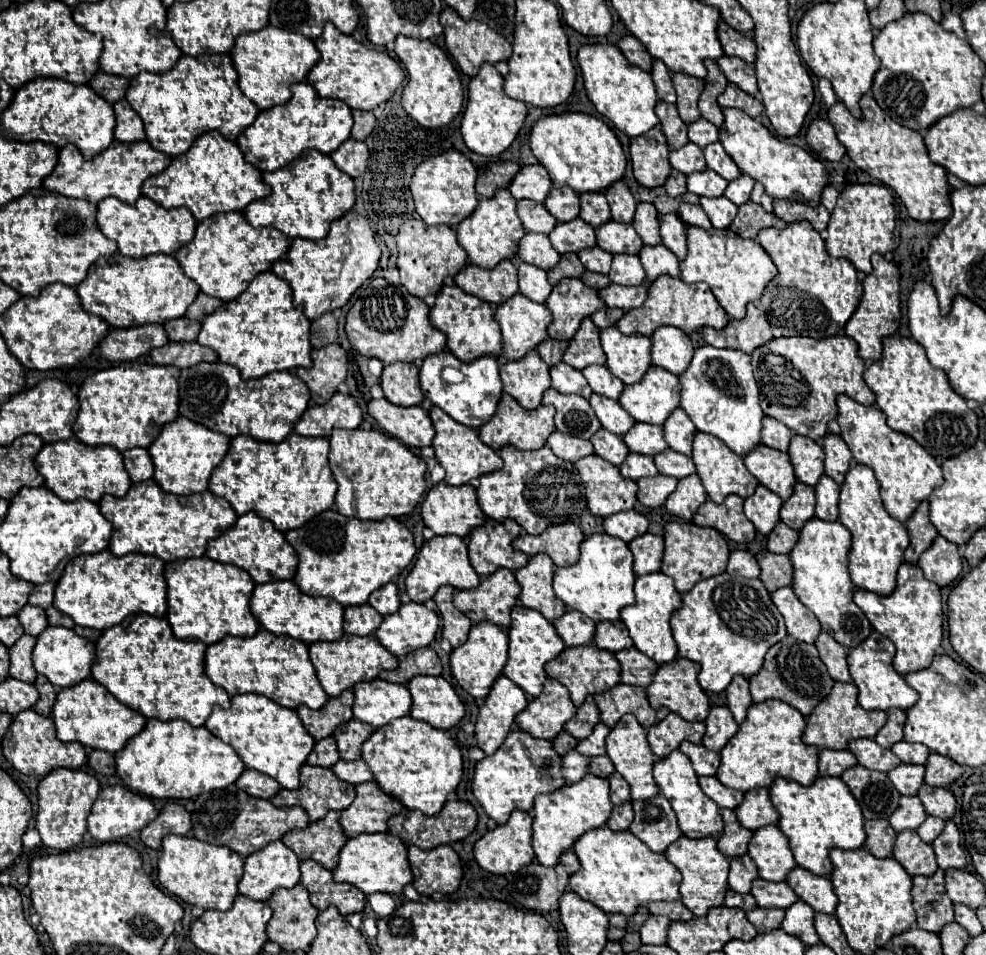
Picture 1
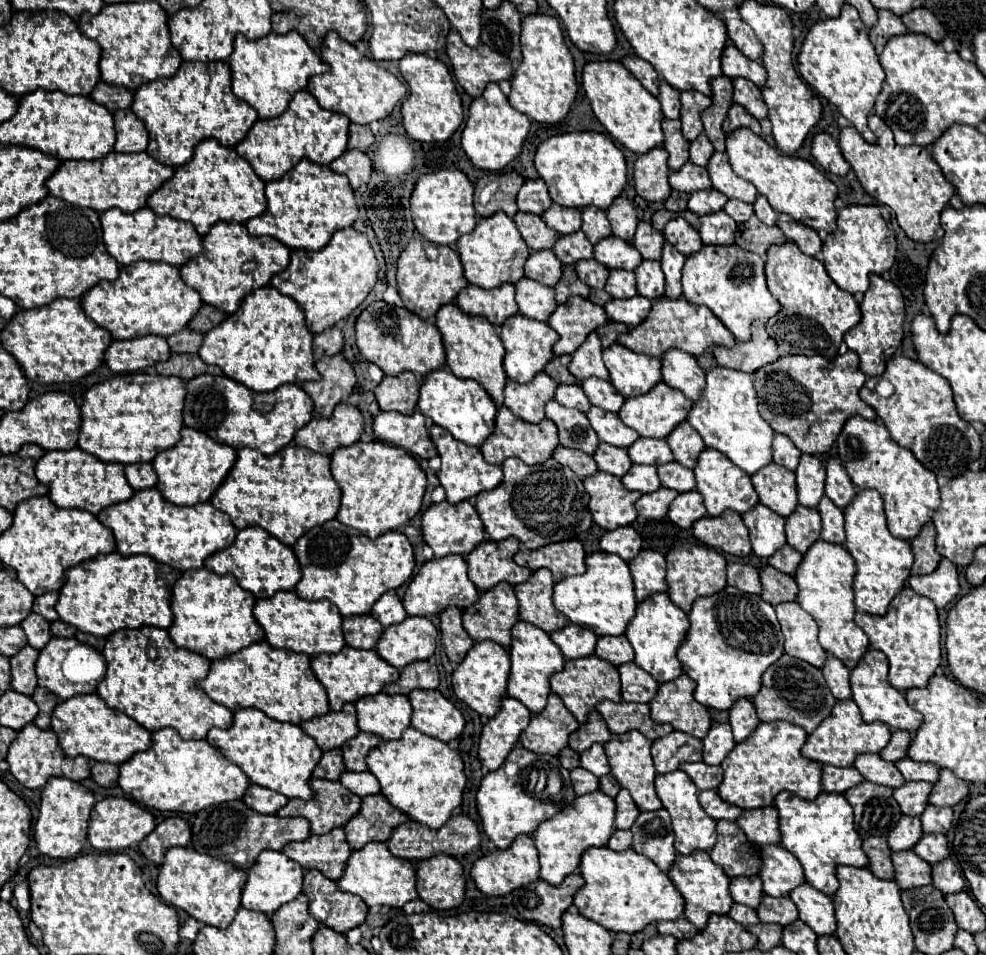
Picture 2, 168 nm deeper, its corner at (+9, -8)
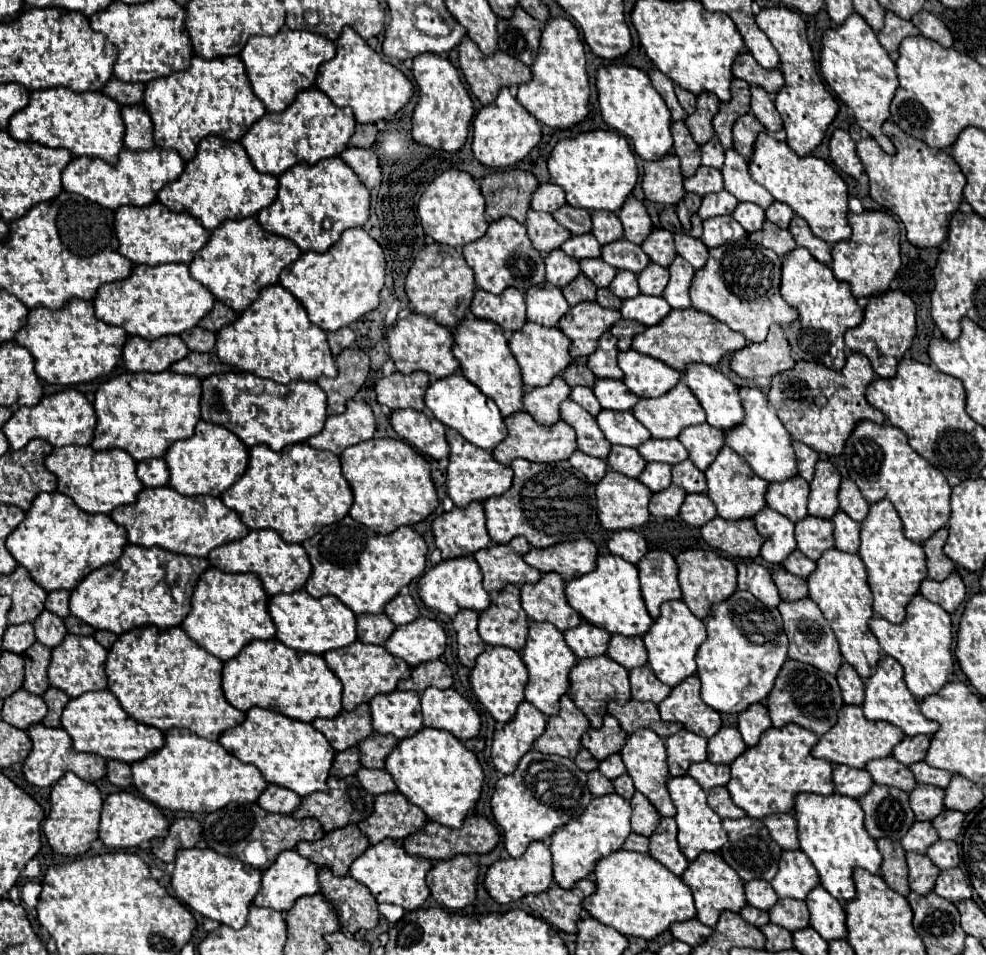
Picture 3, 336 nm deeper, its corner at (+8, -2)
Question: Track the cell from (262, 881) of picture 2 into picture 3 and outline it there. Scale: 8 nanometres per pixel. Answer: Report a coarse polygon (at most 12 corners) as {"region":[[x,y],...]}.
{"region":[[295,849],[263,871],[257,907],[287,911],[319,891],[317,865]]}

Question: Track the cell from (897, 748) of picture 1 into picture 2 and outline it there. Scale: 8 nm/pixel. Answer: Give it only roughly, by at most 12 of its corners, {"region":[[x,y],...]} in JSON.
{"region":[[912,759],[896,763],[906,781],[938,781],[938,767]]}

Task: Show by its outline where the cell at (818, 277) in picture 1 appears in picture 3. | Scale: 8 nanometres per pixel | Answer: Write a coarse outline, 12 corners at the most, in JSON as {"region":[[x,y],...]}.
{"region":[[805,247],[785,255],[781,295],[799,311],[795,359],[845,365],[863,309]]}

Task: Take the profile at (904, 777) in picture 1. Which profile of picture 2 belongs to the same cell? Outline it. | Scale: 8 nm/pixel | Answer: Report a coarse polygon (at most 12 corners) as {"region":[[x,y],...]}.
{"region":[[930,783],[894,789],[904,815],[920,817],[932,793]]}

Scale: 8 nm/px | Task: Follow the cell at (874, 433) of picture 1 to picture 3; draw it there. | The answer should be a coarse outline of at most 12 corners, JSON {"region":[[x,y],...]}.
{"region":[[863,419],[843,453],[869,503],[889,499],[923,543],[951,487],[889,423]]}

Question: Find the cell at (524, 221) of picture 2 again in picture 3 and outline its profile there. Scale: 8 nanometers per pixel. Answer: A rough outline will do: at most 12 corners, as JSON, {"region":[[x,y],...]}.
{"region":[[527,211],[525,227],[541,253],[571,237],[549,213]]}

